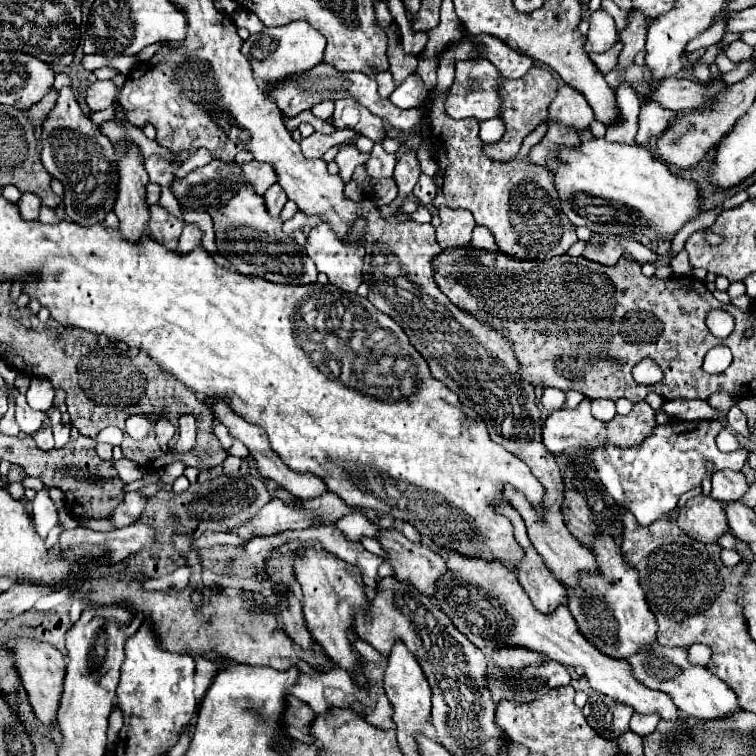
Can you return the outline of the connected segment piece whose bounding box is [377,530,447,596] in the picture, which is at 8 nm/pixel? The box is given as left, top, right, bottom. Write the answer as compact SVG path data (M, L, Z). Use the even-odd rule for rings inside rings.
M381 530L377 540L397 580L409 580L427 596L435 592L437 576L447 572L445 560L435 550L407 540L399 530Z

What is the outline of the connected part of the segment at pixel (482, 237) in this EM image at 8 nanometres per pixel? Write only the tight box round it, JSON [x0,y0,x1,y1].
[471,228,497,252]

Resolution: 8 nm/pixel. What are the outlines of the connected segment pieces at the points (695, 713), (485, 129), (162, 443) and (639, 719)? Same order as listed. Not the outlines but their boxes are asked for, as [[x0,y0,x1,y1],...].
[[627,642,739,720],[479,118,505,144],[155,414,176,450],[631,714,659,736]]

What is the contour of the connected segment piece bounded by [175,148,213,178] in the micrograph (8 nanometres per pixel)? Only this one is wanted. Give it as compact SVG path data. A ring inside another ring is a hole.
M199 148L199 150L195 150L195 152L191 154L191 157L185 161L185 164L183 164L181 168L175 170L175 176L177 176L177 178L183 178L187 172L205 166L211 158L213 158L213 156L207 152L206 148Z

